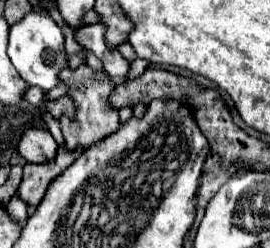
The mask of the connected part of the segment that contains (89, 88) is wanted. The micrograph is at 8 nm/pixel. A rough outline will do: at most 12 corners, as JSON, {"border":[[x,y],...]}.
{"border":[[65,67],[75,115],[59,117],[65,147],[89,147],[121,125],[107,71]]}

